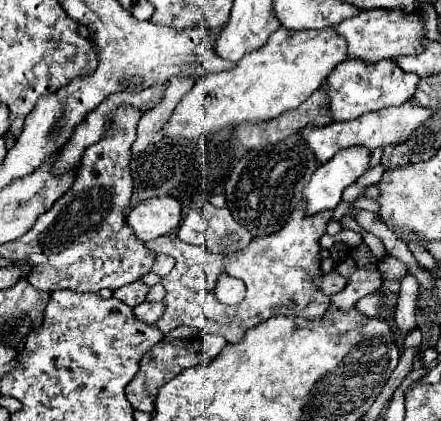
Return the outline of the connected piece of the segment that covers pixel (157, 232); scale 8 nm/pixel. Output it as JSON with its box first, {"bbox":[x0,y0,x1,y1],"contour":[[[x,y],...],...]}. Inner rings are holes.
{"bbox":[126,198,180,242],"contour":[[[148,198],[146,202],[136,204],[126,214],[128,226],[138,234],[140,240],[148,242],[158,236],[170,234],[180,222],[180,204],[170,198]]]}

